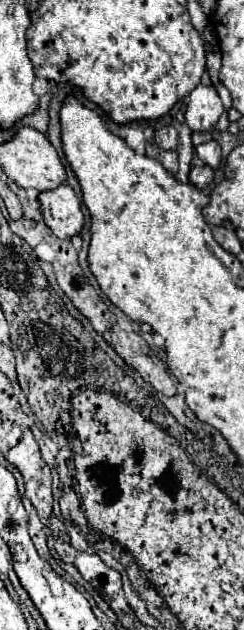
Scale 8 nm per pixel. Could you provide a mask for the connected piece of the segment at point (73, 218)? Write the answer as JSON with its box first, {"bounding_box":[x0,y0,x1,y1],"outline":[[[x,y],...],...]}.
{"bounding_box":[38,184,84,238],"outline":[[[60,184],[54,190],[38,194],[40,210],[46,226],[60,238],[72,238],[80,232],[84,224],[84,214],[80,210],[80,200],[68,184]]]}

